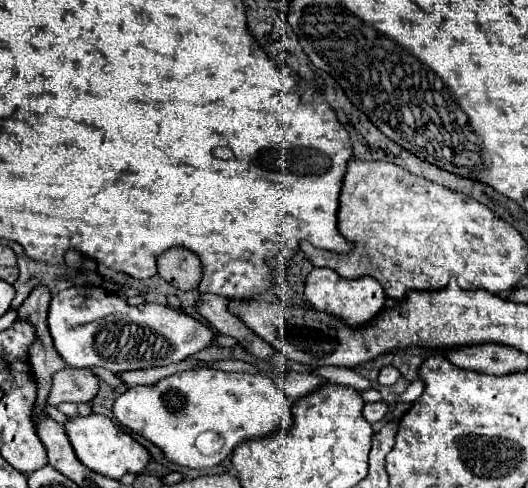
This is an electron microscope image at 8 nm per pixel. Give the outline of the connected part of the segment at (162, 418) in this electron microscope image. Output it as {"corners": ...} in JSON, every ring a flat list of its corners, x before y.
{"corners":[[185,370,151,386,127,388,113,404,117,422,163,450,163,454,187,468,213,468,233,448,249,438,261,438,291,426,291,400,273,378,265,374,235,374,221,370]]}

